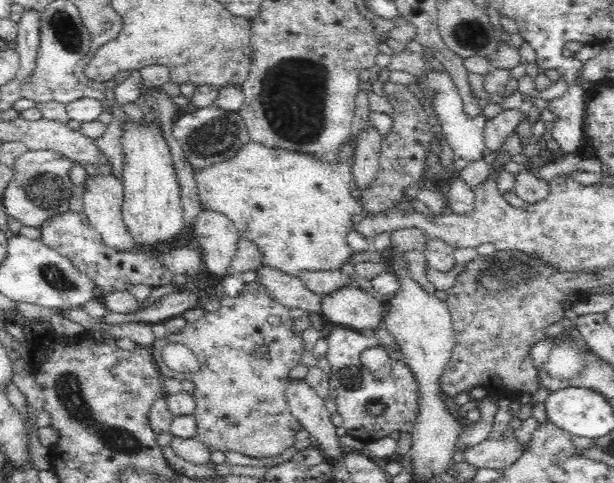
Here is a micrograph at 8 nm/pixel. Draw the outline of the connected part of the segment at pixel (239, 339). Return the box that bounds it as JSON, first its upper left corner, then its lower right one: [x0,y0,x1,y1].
[149,281,307,459]

